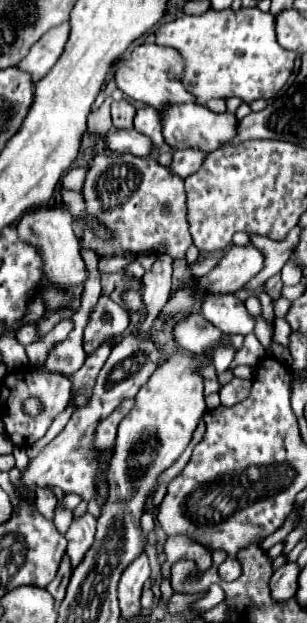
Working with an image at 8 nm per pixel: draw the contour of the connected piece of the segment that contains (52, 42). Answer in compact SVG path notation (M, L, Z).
M61 23L49 29L49 33L45 33L45 37L41 37L37 45L33 45L29 55L19 63L19 67L29 71L33 81L41 79L63 53L67 37L69 37L69 23Z

